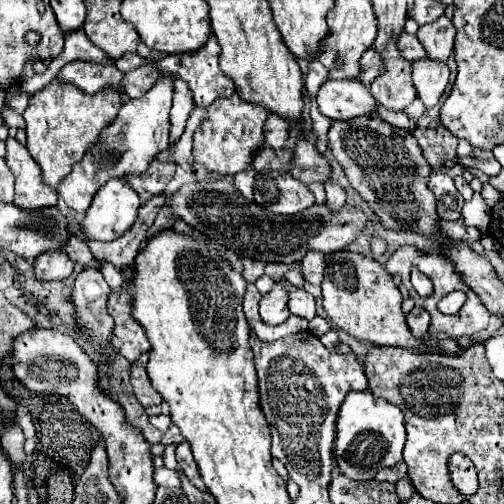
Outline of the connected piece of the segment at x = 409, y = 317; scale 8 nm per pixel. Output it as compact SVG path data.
M414 306L412 312L406 314L406 322L408 322L408 326L410 326L414 336L426 336L428 326L430 326L430 316L428 316L426 310Z

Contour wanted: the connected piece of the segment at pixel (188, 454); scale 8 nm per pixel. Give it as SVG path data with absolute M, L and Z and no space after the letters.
M182 442L178 444L176 448L176 460L178 460L178 468L188 476L188 480L198 488L198 490L206 490L200 474L198 474L198 466L194 462L194 456L192 456L192 450L188 448L188 442Z

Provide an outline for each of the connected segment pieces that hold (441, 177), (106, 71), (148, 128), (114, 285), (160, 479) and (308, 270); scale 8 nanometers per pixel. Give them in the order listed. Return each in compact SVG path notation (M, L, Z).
M436 172L430 176L428 186L432 188L436 200L438 200L438 214L444 220L458 220L462 214L462 206L464 206L464 198L460 196L460 192L454 186L454 180L444 174L444 172Z
M68 62L58 74L58 80L72 82L86 94L96 94L106 84L120 86L122 72L114 64L94 64L94 62Z
M164 78L148 90L138 100L126 100L120 108L118 116L112 124L108 124L102 132L98 142L88 148L84 158L72 166L72 172L60 182L58 194L60 198L72 208L74 212L84 214L98 192L100 186L104 186L112 176L128 178L128 176L140 176L148 170L148 166L154 162L156 154L166 150L168 136L170 136L170 106L172 106L172 80Z
M104 264L104 268L100 268L100 272L104 274L104 278L106 278L106 282L108 282L108 286L110 286L112 292L118 292L118 290L122 288L124 278L122 278L122 274L120 274L118 270L114 270L110 264Z
M162 466L154 472L154 484L164 486L164 488L176 488L176 486L180 486L180 478L174 470L168 470Z
M308 252L302 260L302 274L304 280L310 284L322 284L324 278L324 254L322 252Z

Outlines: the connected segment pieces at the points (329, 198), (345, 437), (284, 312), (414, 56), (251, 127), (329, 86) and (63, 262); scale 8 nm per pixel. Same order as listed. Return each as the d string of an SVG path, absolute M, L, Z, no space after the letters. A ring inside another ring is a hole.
M328 182L328 186L326 186L326 202L328 202L328 210L330 212L338 212L346 202L344 190L338 184Z
M370 390L348 392L340 406L336 426L336 464L350 480L370 482L378 470L402 460L402 448L406 442L404 414L398 406L386 402L384 398L376 398Z
M280 282L274 284L272 292L264 294L260 300L260 318L266 324L282 324L286 322L290 316L288 312L288 292L284 290L284 286Z
M402 32L400 38L398 38L398 50L400 50L400 54L402 54L406 60L410 60L410 62L422 60L422 58L426 56L426 52L424 52L424 48L420 46L418 38L416 38L414 34L406 34L406 32Z
M236 92L230 98L214 100L202 120L202 128L194 134L194 160L218 174L238 174L250 166L252 156L264 146L264 120L268 110L256 104L244 102Z
M328 80L318 92L320 112L332 120L350 120L356 116L374 116L376 100L370 88L358 80Z
M62 250L44 252L36 258L36 276L40 280L66 280L74 270L74 262Z

